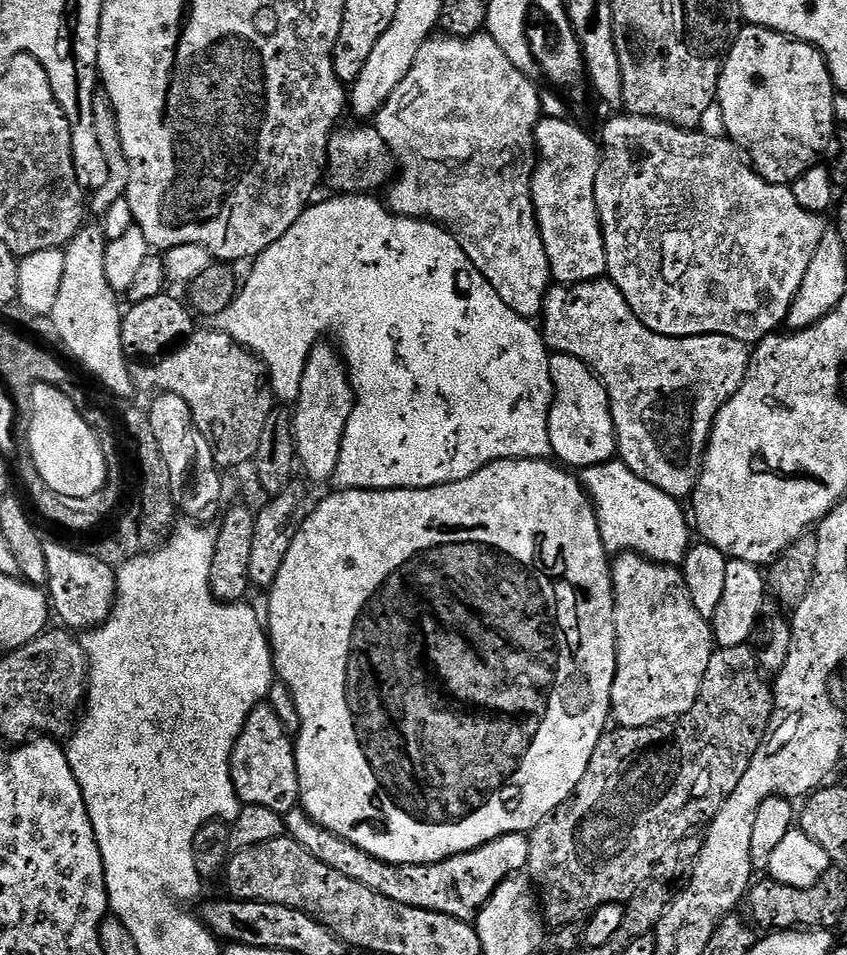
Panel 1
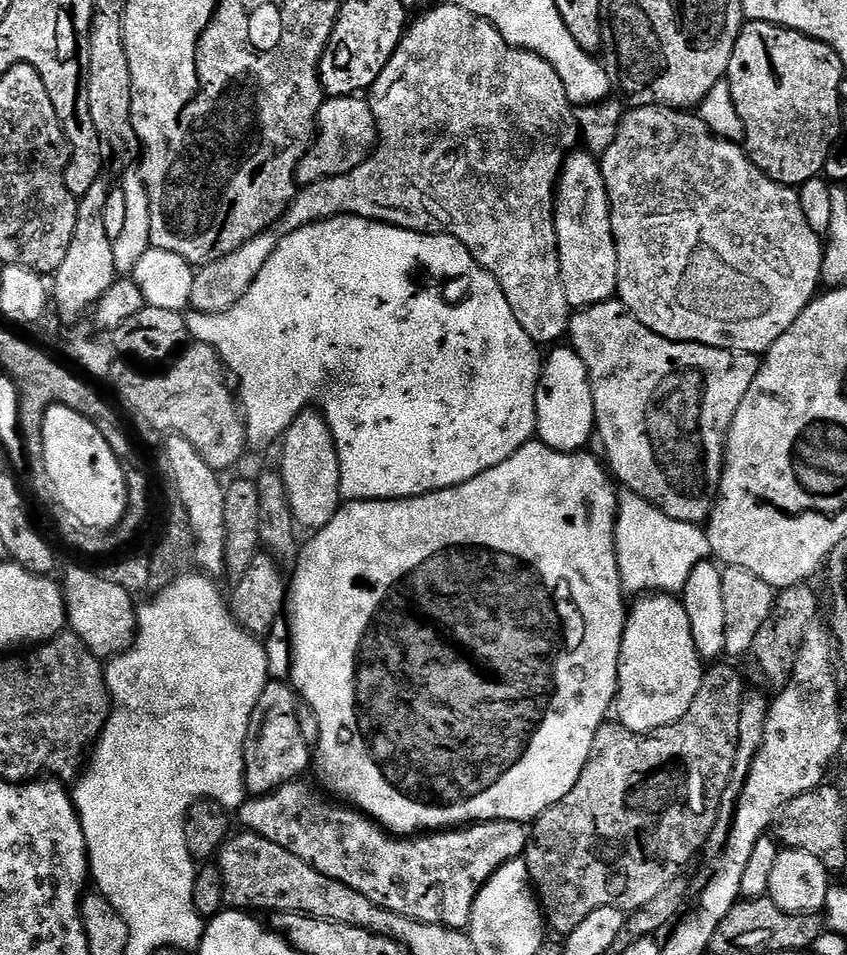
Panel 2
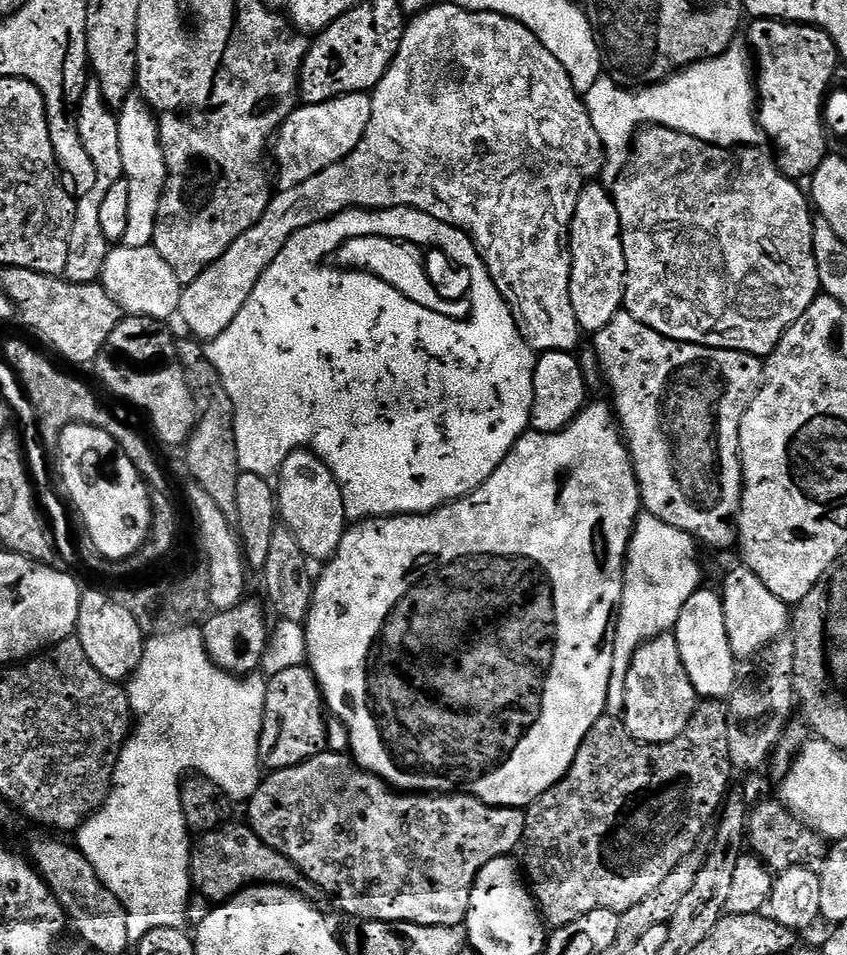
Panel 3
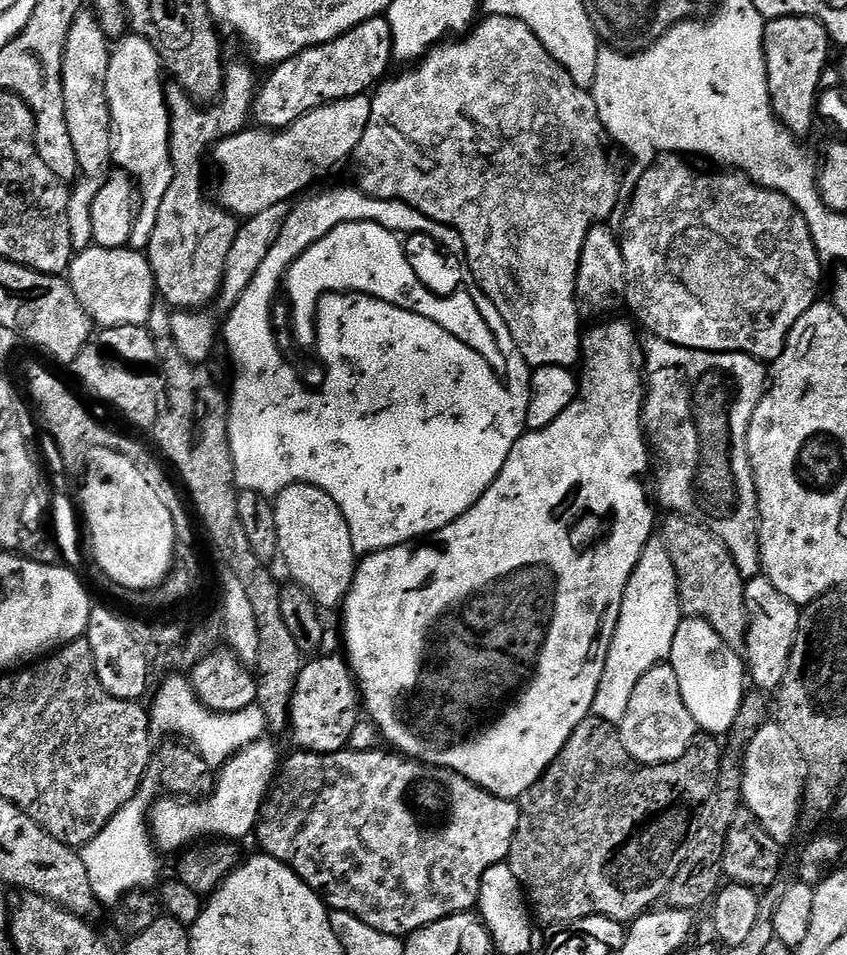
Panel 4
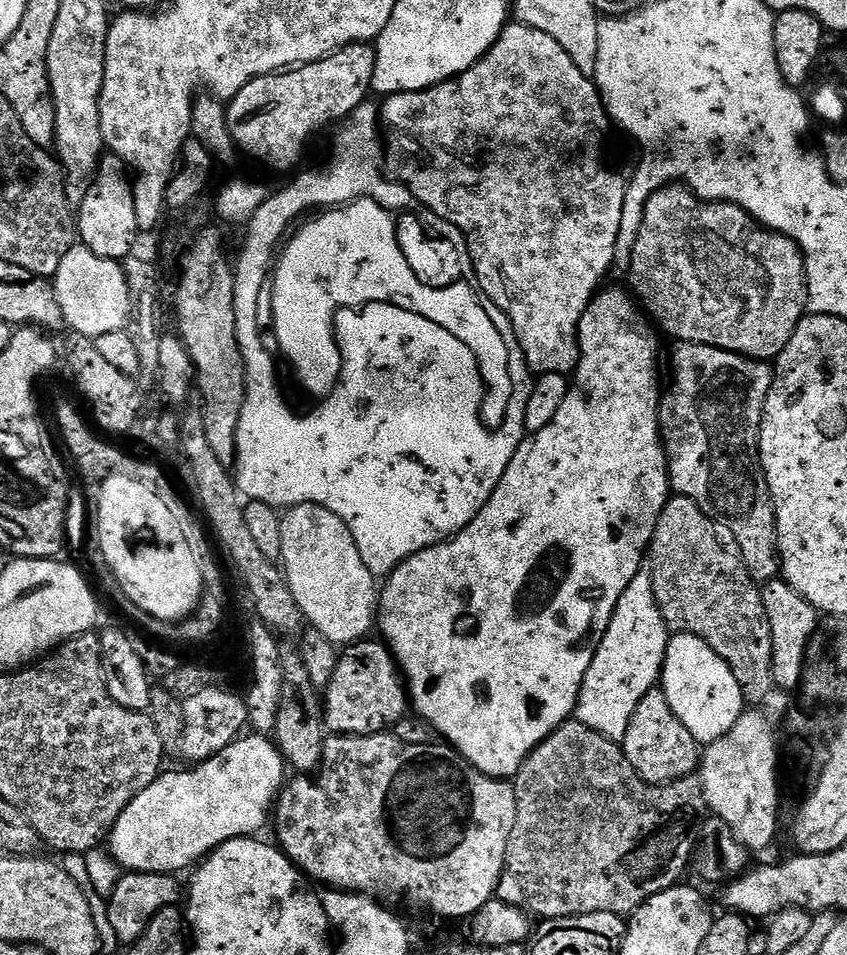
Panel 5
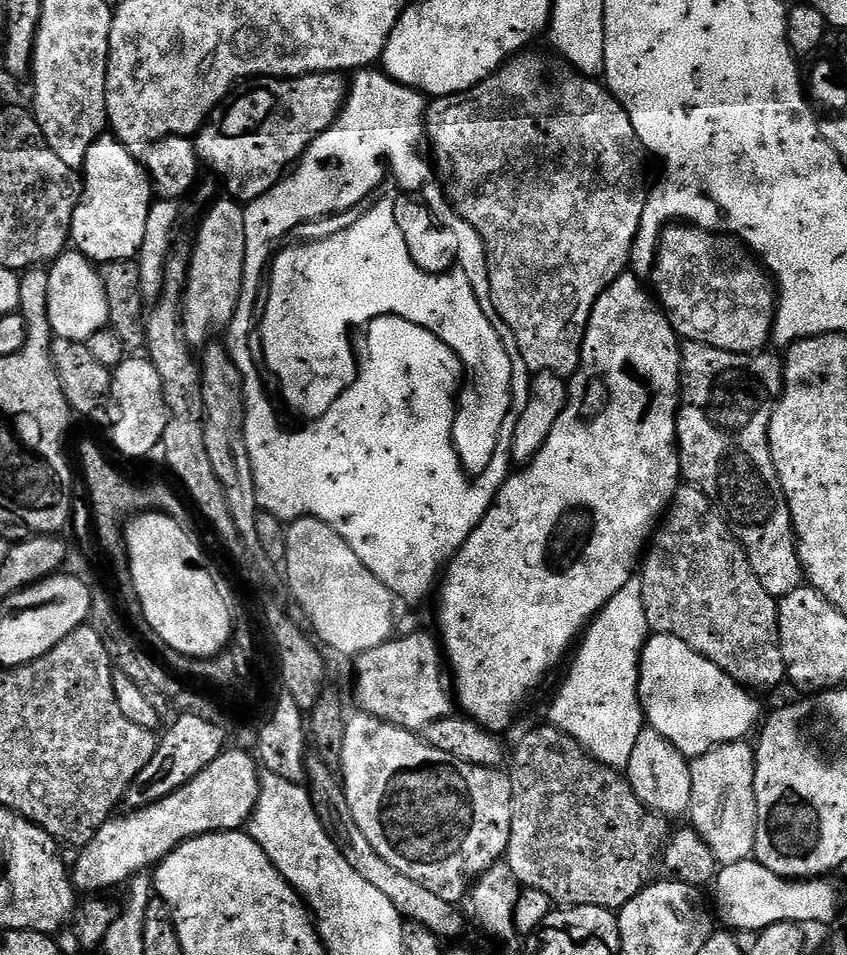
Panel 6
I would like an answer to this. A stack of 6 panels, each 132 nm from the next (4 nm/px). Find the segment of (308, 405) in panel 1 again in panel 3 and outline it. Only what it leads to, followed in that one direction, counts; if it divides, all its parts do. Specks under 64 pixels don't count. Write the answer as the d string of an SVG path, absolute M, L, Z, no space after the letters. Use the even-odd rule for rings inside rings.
M301 450L290 453L286 462L282 462L278 479L280 484L278 480L275 485L276 503L283 527L289 528L294 534L298 546L308 555L309 561L331 560L338 542L342 542L345 528L350 524L346 506L342 502L342 490L332 477L332 471L313 452Z

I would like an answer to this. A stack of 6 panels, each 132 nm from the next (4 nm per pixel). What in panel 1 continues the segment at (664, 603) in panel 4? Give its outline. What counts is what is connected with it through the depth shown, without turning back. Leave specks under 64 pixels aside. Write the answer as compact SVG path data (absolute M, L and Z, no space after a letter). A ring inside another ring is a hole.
M618 458L609 460L606 466L583 469L578 479L596 510L602 542L609 553L636 552L659 564L683 565L690 547L690 520L680 509L681 501L638 478Z

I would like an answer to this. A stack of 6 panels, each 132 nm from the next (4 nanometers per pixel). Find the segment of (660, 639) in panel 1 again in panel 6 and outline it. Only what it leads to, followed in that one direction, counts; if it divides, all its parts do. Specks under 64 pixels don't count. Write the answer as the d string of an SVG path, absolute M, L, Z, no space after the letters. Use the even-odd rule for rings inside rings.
M645 726L638 734L638 742L634 742L634 751L630 754L630 762L626 769L628 785L634 794L652 812L665 818L684 816L690 806L690 770L689 757L683 756L662 734Z

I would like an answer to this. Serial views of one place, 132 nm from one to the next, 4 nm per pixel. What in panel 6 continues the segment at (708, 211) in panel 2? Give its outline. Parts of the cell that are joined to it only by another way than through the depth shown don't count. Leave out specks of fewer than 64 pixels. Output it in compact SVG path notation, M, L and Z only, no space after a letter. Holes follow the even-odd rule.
M673 223L660 235L650 284L673 330L684 340L745 354L769 347L778 293L768 269L739 239Z

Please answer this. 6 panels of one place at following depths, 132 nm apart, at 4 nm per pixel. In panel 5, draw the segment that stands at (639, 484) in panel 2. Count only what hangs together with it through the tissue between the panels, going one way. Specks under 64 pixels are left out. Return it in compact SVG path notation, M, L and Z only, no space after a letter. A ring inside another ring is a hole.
M681 343L672 356L672 385L667 385L660 402L660 438L668 459L668 483L677 496L690 498L717 524L728 528L742 550L755 584L766 585L781 575L776 551L776 511L760 465L760 423L766 398L772 389L771 363L752 360L705 344Z

